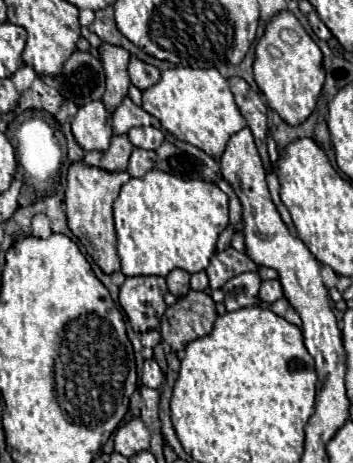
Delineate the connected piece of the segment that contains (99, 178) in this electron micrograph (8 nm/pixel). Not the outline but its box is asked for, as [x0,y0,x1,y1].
[65,162,131,274]

